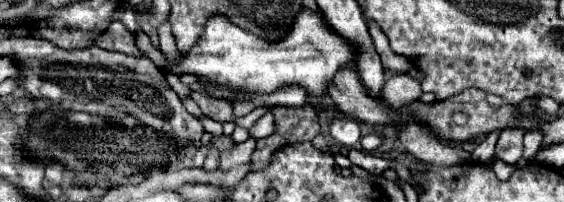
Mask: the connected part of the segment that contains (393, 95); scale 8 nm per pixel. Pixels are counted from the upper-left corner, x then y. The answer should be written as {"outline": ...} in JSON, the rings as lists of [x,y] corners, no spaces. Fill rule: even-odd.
{"outline":[[[394,74],[386,80],[382,88],[382,96],[388,102],[388,106],[396,106],[396,108],[418,100],[420,94],[422,94],[420,82],[410,74]]]}

